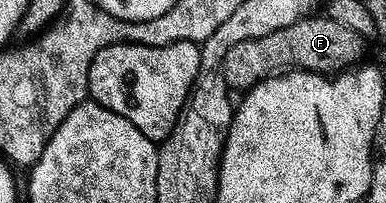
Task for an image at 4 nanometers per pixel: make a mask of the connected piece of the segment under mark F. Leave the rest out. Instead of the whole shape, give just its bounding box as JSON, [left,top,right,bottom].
[222,16,365,92]

